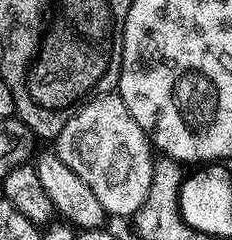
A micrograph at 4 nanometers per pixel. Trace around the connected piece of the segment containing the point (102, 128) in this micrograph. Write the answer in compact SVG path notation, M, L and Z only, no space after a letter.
M119 97L94 98L74 109L57 133L55 145L57 158L95 192L106 215L118 214L116 217L121 220L136 215L145 203L149 189L155 185L153 162L149 159L150 139Z

